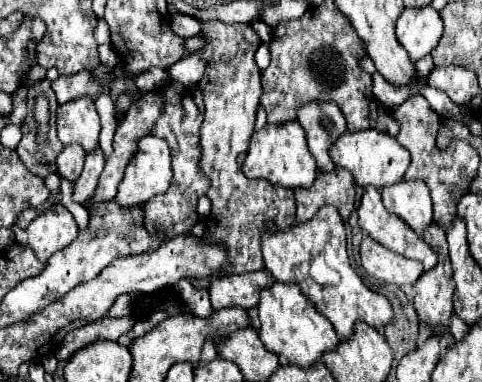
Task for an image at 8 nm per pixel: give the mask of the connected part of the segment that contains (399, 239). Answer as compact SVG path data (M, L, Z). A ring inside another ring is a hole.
M366 187L364 195L362 195L362 201L360 201L360 207L358 207L358 225L362 227L362 231L366 231L374 241L378 241L380 245L388 247L390 251L396 251L404 257L412 257L412 259L418 259L422 265L424 265L424 271L432 269L436 263L438 263L438 255L436 251L424 241L418 237L418 233L410 227L406 227L406 223L402 223L402 219L390 211L386 211L386 207L382 205L382 199L380 199L380 191L376 187Z

